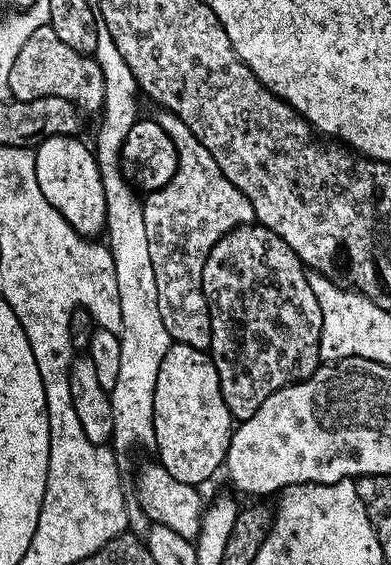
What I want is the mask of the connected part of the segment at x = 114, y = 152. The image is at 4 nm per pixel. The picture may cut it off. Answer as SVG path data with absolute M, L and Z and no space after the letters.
M97 17L96 23L98 24L98 48L95 52L96 63L98 68L102 68L102 80L104 81L104 104L102 107L102 113L99 115L100 127L96 130L96 146L94 142L94 153L96 156L96 163L98 164L98 172L102 176L102 188L106 192L106 245L108 250L112 254L112 271L114 272L114 280L118 280L118 297L119 303L122 308L122 324L119 332L120 343L122 344L122 361L120 371L118 371L118 384L114 384L114 388L111 390L112 396L112 411L114 412L114 432L110 439L110 445L117 455L124 456L132 450L132 445L136 446L148 446L148 448L155 447L156 445L156 433L154 432L154 424L152 423L152 417L154 416L154 388L158 384L158 368L162 368L162 360L166 356L166 352L172 346L172 337L166 332L166 324L162 324L162 312L158 312L158 284L154 281L154 264L150 260L150 244L146 244L146 220L144 219L144 204L141 195L137 193L131 182L123 172L121 166L120 157L123 154L123 141L126 140L126 136L129 135L130 128L133 128L138 119L138 113L136 113L136 98L138 99L138 87L136 85L136 77L134 72L130 72L130 64L126 64L126 60L122 60L122 52L118 52L118 44L114 44L114 40L110 36L110 28L106 28L106 20L102 20Z

